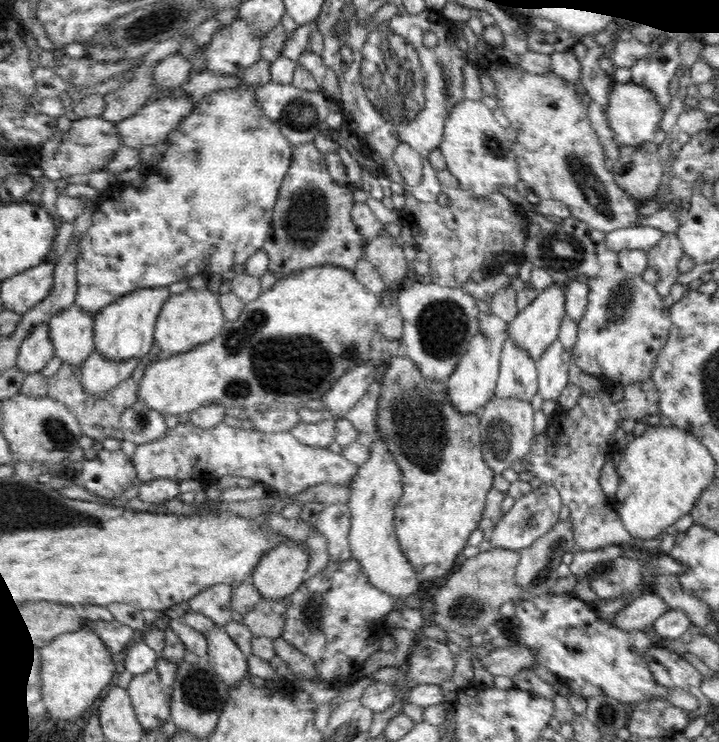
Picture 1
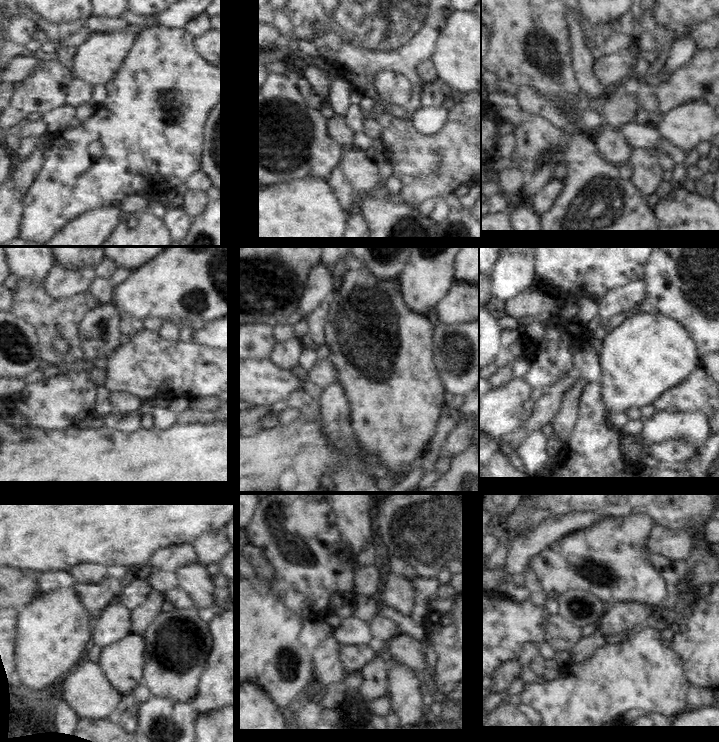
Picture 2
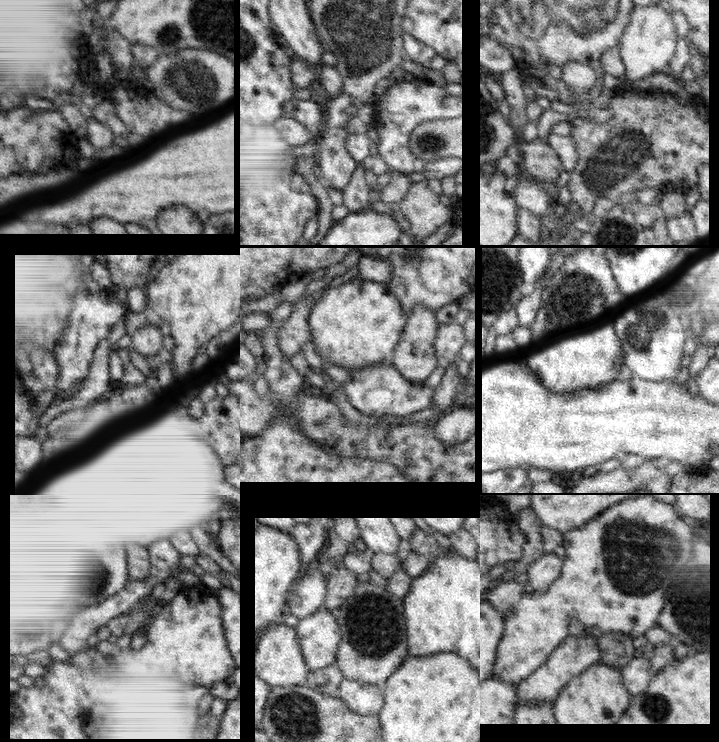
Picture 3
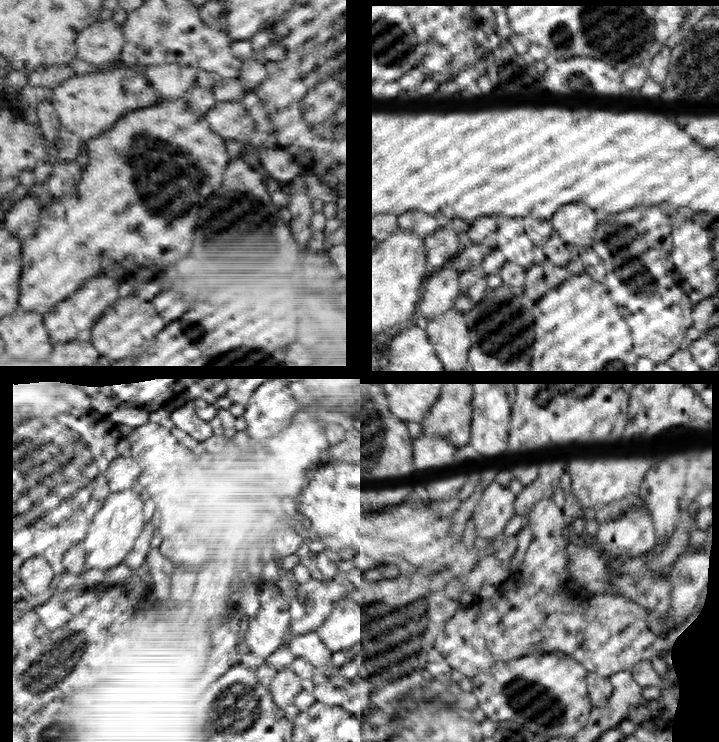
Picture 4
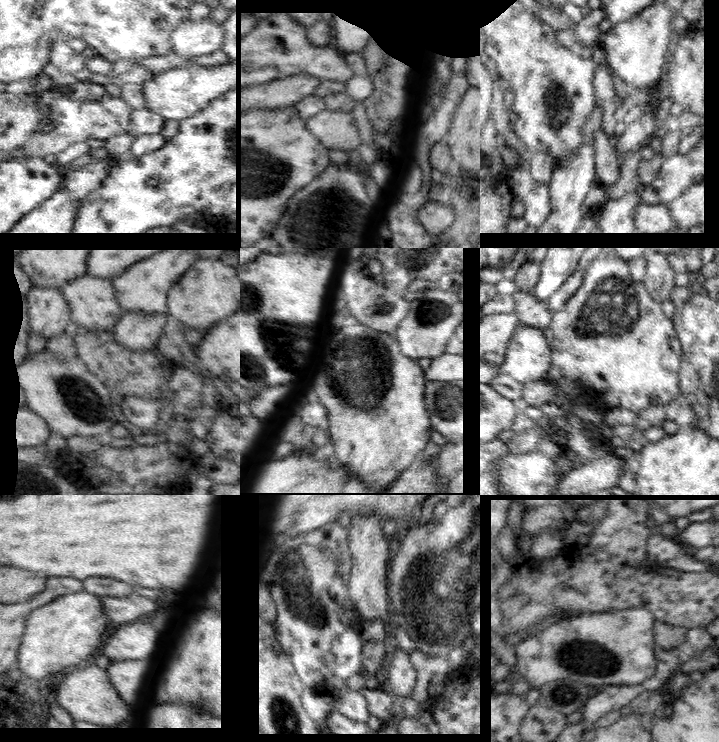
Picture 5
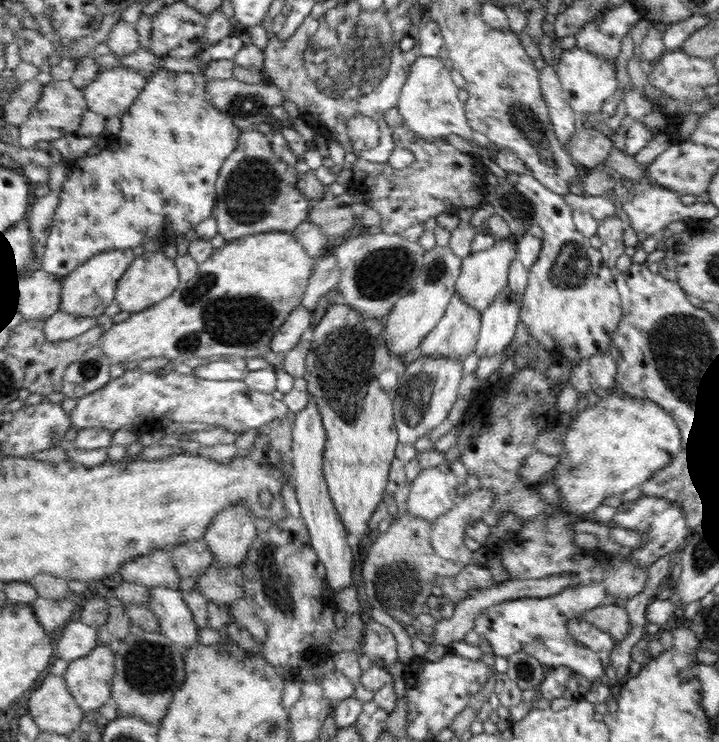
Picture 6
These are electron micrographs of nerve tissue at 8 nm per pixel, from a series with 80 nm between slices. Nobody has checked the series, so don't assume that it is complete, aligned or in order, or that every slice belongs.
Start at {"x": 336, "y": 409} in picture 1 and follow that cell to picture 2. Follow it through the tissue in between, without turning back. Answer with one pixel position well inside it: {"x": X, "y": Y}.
{"x": 321, "y": 283}

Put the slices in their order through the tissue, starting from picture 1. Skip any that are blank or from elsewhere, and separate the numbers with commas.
1, 6, 2, 5, 4, 3

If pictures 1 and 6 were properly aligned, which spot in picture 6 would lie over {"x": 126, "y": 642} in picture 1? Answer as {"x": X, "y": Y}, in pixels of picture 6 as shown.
{"x": 58, "y": 623}

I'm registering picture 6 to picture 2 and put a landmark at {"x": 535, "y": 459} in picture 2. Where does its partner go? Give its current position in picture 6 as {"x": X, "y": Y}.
{"x": 479, "y": 537}

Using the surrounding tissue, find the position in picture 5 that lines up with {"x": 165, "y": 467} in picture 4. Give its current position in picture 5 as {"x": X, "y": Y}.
{"x": 514, "y": 40}

